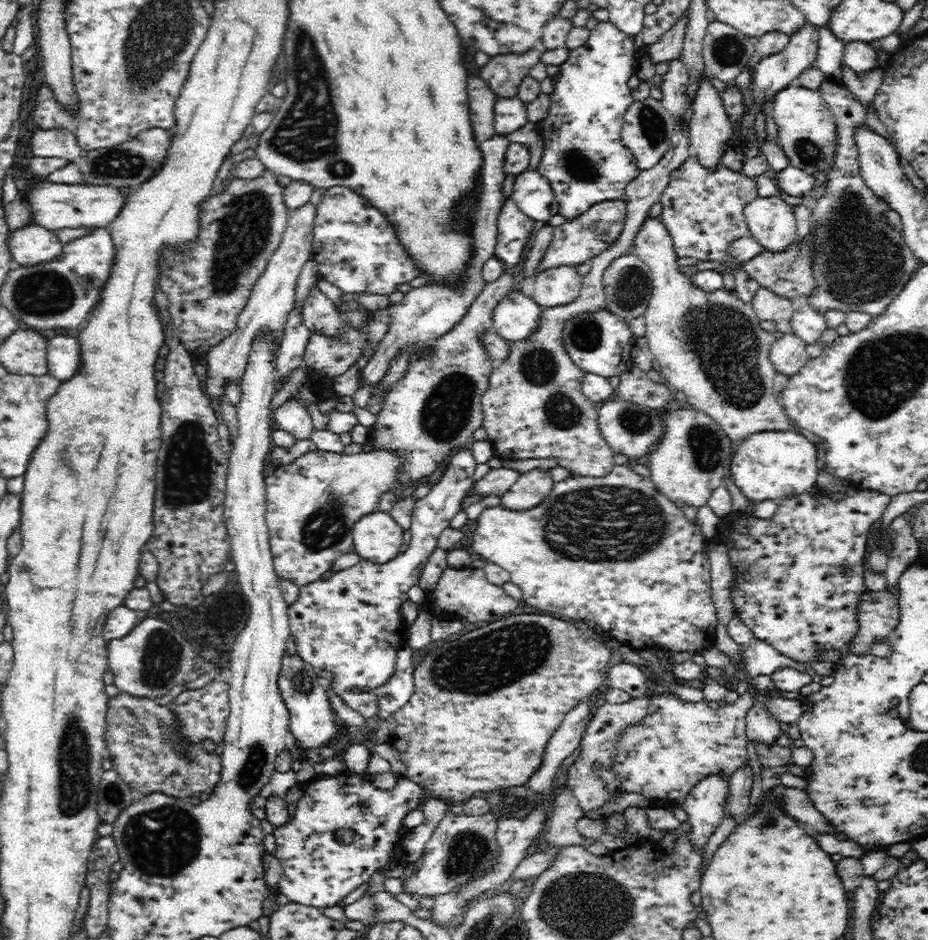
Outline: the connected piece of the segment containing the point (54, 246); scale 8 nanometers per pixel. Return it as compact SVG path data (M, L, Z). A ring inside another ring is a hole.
M36 224L11 231L8 241L11 256L21 267L52 263L63 252L56 232Z

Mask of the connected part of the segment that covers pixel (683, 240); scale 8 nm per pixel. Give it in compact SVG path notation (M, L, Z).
M692 154L671 173L668 187L659 200L663 208L659 218L669 232L676 257L722 264L719 274L734 276L734 293L744 304L751 304L761 286L743 268L743 262L731 256L731 244L750 234L743 212L756 197L758 188L754 179L722 166L721 162L705 166Z

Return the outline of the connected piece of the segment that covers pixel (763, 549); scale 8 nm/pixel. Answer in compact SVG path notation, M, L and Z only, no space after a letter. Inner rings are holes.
M809 491L803 492L798 496L792 496L787 499L779 499L777 501L777 509L772 519L760 519L756 516L748 518L741 516L739 512L731 511L721 518L719 522L719 529L715 537L717 544L726 545L728 547L728 555L732 561L732 570L734 572L734 579L731 586L731 598L733 601L735 617L742 620L744 625L755 635L756 639L760 639L770 643L776 648L779 654L784 657L793 659L796 662L804 664L812 664L823 660L823 656L831 654L836 651L841 660L851 655L851 647L854 646L854 640L859 634L859 605L860 600L863 600L863 594L867 592L867 585L864 582L864 550L866 550L866 542L868 542L868 532L873 522L886 512L891 496L880 494L879 492L870 493L868 491L848 492L847 496L840 500L834 500L830 493L824 493L822 498L816 499ZM841 565L849 565L851 572L844 572L841 570Z

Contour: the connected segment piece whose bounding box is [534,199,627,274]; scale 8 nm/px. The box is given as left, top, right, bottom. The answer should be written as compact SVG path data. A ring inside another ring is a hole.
M623 199L603 201L593 204L571 223L563 223L554 227L552 243L546 250L544 259L536 266L534 274L560 265L576 266L602 254L606 248L610 248L616 242L618 235L622 232L626 213L626 203Z

